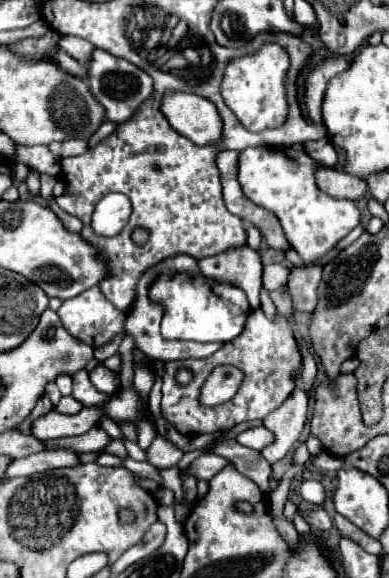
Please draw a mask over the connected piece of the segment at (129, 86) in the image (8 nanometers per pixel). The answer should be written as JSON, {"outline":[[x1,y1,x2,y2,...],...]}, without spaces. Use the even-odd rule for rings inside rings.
{"outline":[[94,49,90,53,90,61,86,63,86,69,88,69,90,91,96,97,96,101,100,101,100,105,104,107,104,121,122,123,122,121,130,119,132,113,138,109,138,105,142,101,146,101,154,91,152,77,148,73,144,73,142,69,138,69,136,65,132,65,124,59,116,59,114,55,110,55,102,49]]}

